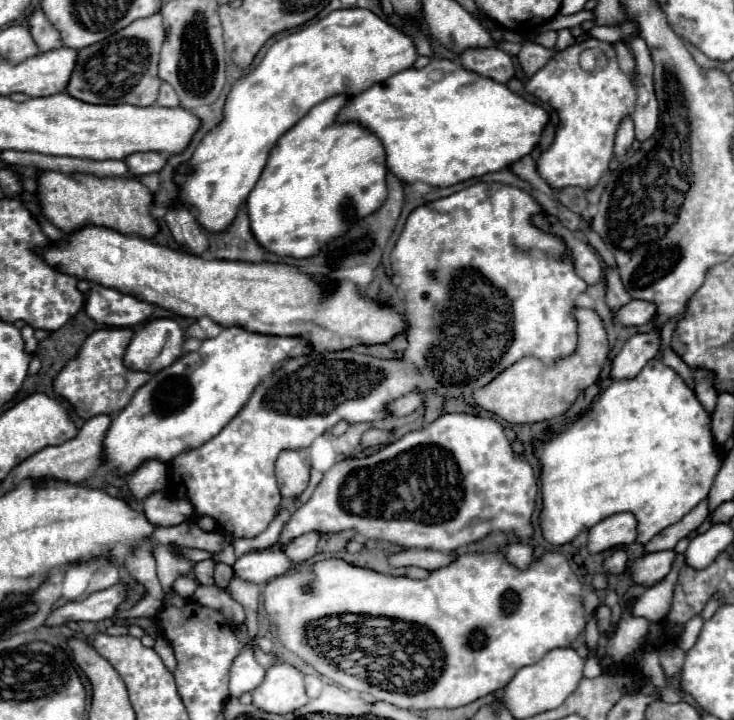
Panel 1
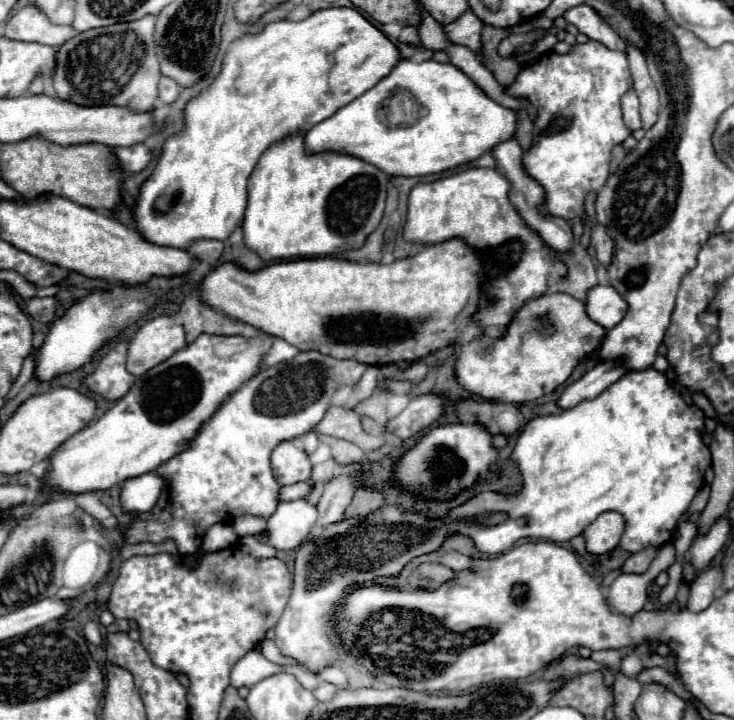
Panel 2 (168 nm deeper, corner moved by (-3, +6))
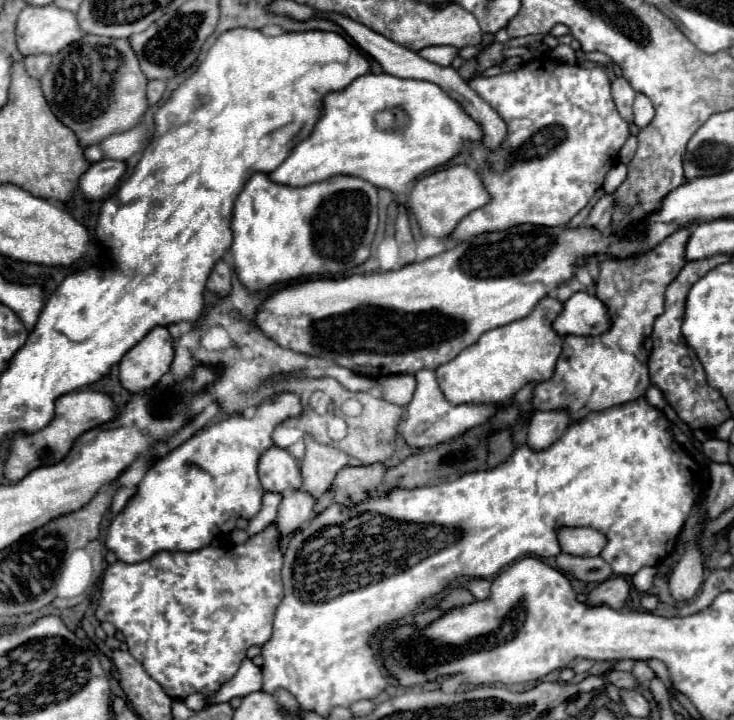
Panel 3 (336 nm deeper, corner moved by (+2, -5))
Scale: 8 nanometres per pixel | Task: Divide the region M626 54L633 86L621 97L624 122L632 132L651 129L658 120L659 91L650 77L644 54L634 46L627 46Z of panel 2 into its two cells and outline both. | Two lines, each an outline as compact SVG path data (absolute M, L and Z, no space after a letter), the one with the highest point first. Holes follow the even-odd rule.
M627 46L626 54L632 75L633 87L639 99L642 129L651 129L658 120L659 91L652 77L650 77L644 54L634 46Z
M633 86L621 97L621 111L624 122L632 132L642 128L639 99Z

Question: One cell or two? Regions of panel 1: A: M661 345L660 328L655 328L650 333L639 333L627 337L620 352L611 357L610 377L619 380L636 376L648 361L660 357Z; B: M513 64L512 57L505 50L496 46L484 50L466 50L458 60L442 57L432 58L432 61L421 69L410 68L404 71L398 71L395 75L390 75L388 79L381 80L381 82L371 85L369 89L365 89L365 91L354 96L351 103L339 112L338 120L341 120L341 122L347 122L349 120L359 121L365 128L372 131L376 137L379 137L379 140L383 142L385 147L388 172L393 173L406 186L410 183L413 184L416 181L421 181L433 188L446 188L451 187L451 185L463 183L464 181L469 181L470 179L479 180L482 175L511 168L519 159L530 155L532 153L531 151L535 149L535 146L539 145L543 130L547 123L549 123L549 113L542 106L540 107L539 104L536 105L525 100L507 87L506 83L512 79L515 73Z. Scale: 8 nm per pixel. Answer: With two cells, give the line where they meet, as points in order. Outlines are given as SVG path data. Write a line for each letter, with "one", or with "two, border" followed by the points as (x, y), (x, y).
A: one
B: two, border (459, 59), (459, 63), (463, 67), (475, 70), (480, 74), (505, 84)

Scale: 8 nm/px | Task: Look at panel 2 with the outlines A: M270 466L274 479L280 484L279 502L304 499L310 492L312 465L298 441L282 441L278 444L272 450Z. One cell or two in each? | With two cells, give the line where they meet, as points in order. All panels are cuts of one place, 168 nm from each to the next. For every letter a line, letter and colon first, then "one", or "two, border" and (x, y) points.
A: two, border (308, 482), (299, 481), (280, 486)

